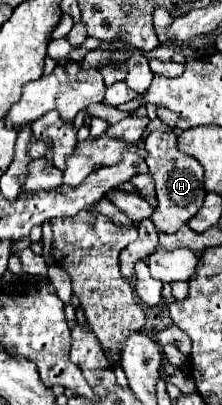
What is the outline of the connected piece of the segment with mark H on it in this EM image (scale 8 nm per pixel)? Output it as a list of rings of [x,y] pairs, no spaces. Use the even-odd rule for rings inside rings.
[[[152,131],[146,139],[146,163],[148,163],[148,173],[154,177],[156,183],[156,197],[158,197],[158,207],[152,215],[152,223],[156,225],[156,231],[178,231],[184,223],[188,223],[198,209],[204,203],[204,173],[202,167],[198,165],[196,159],[190,155],[184,155],[176,147],[176,135],[174,133],[162,133],[162,131]]]

